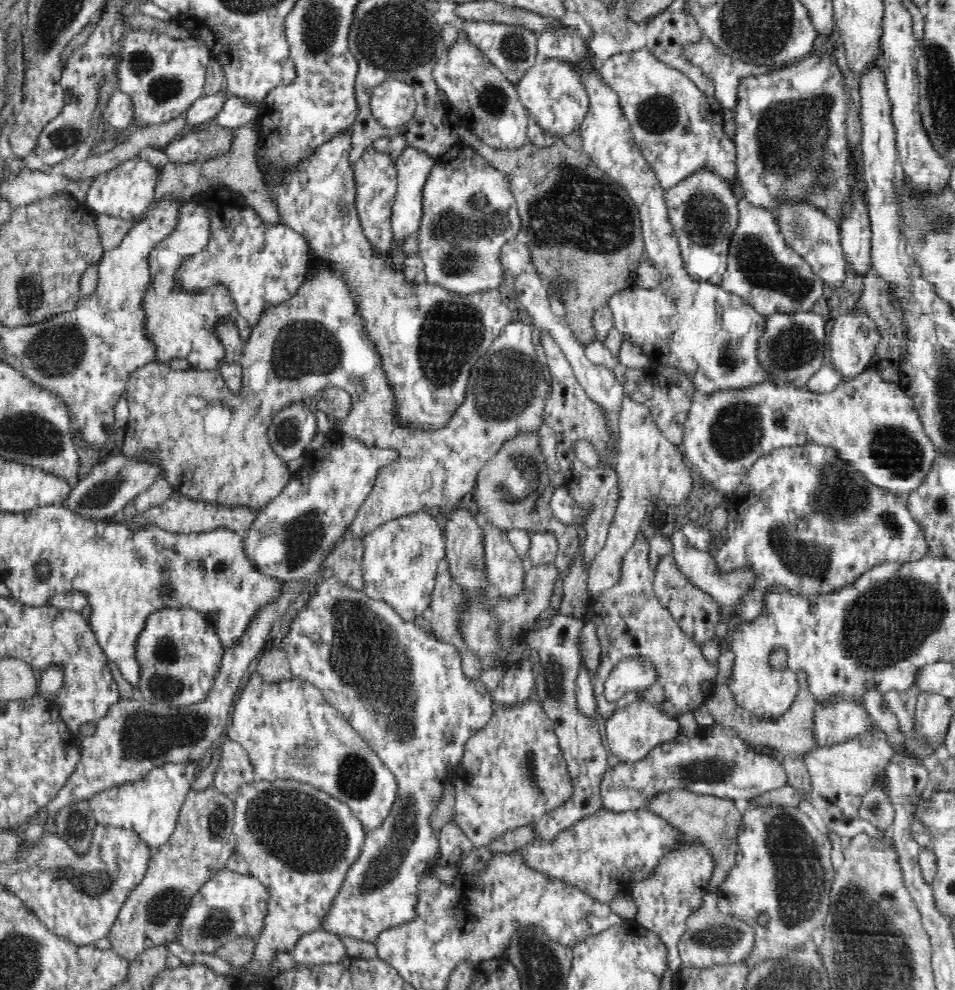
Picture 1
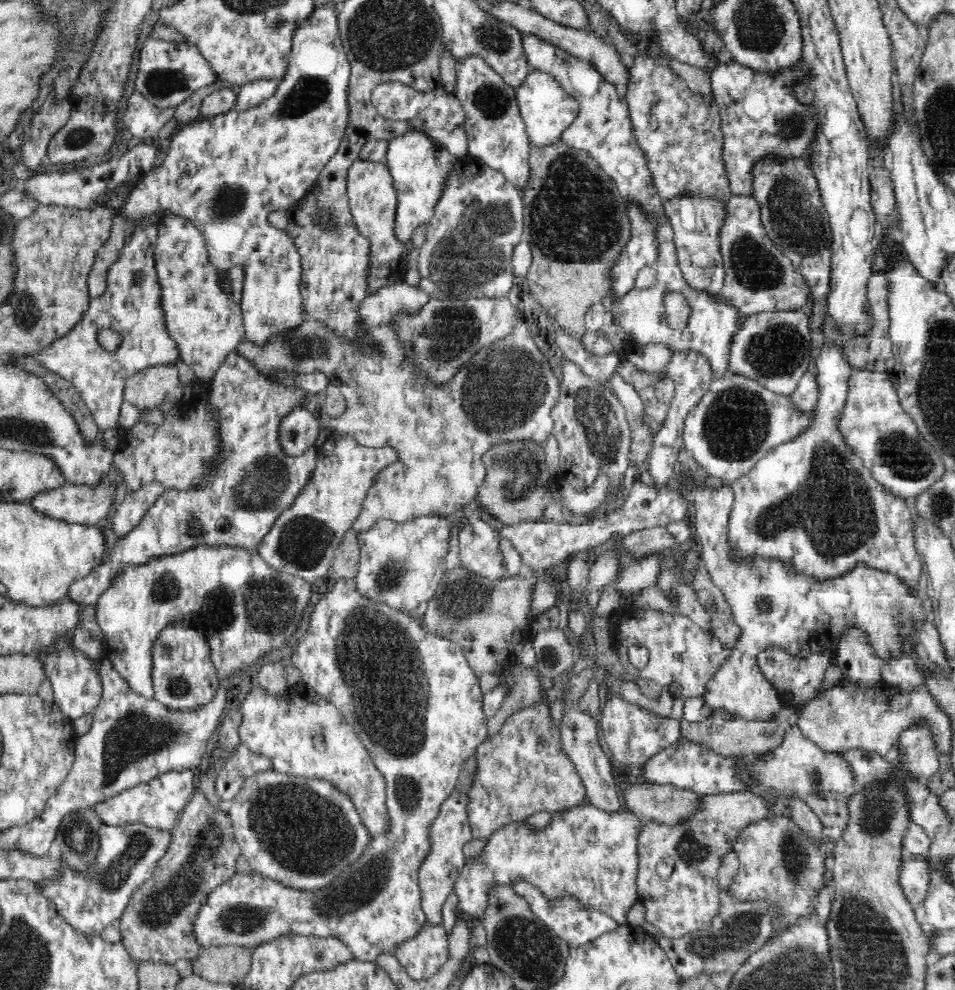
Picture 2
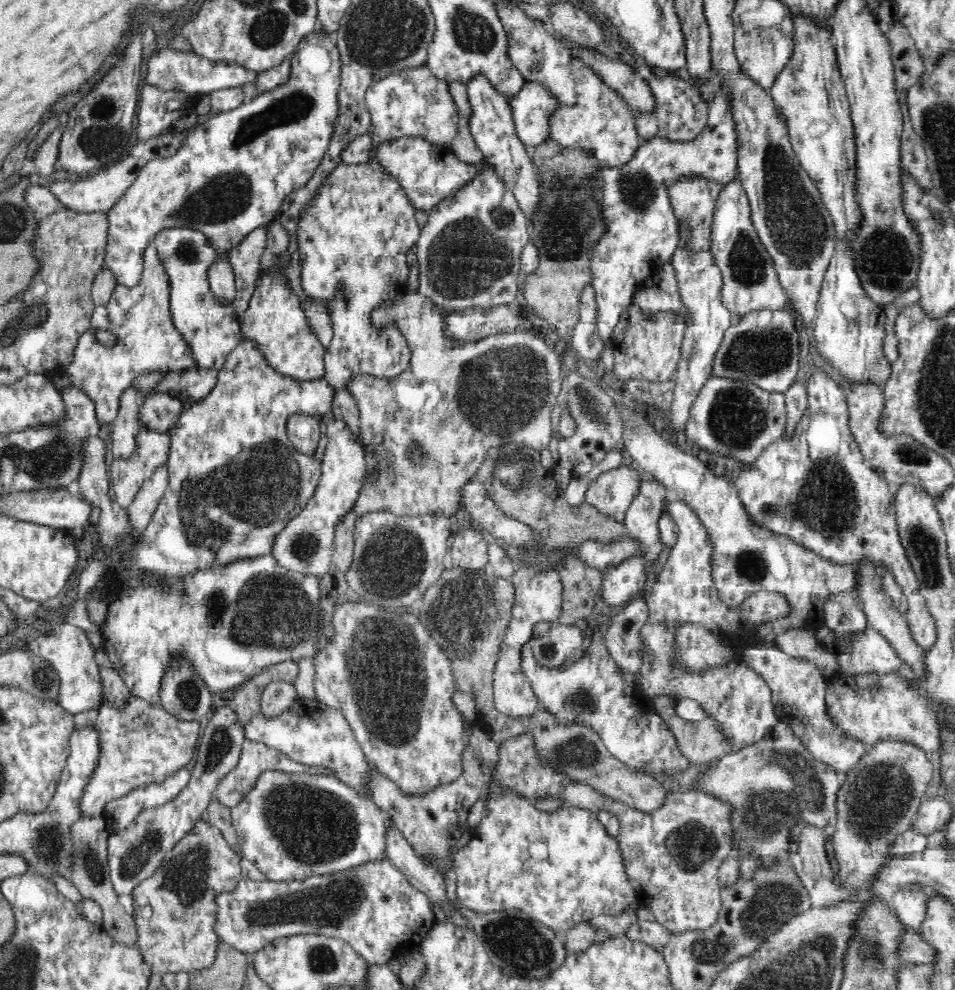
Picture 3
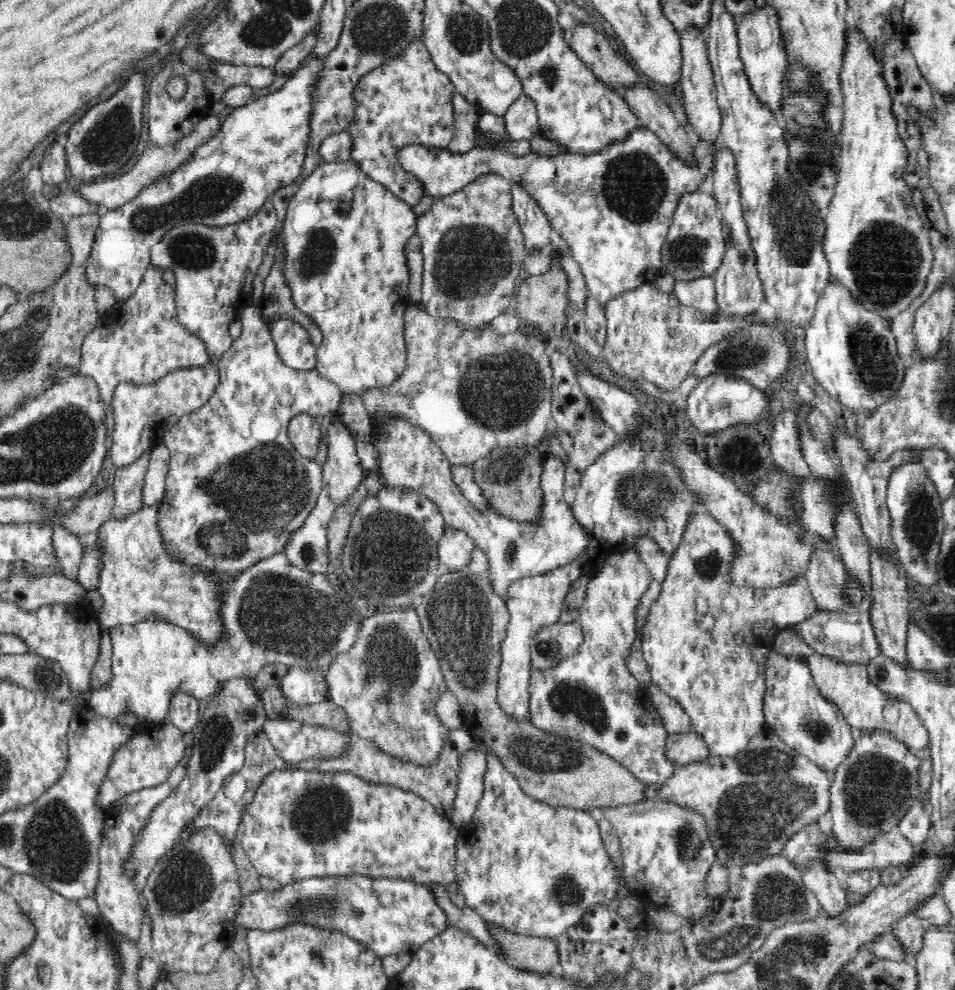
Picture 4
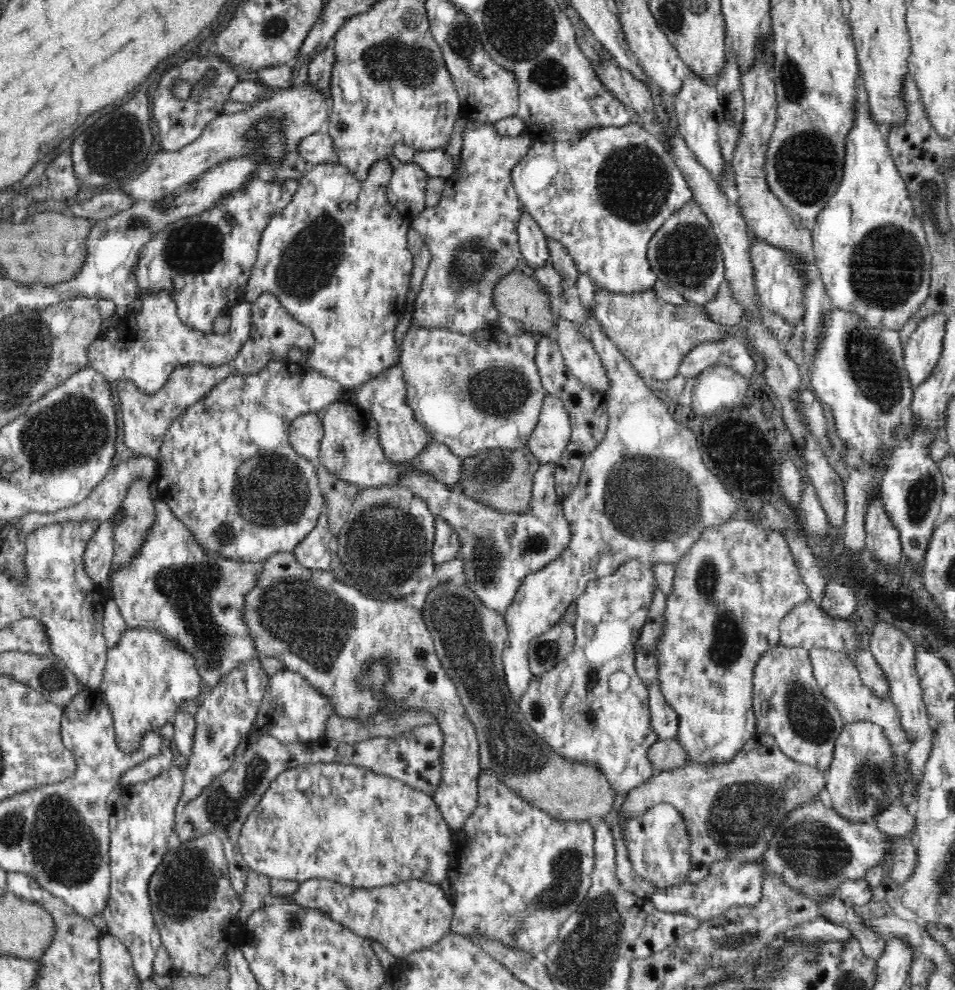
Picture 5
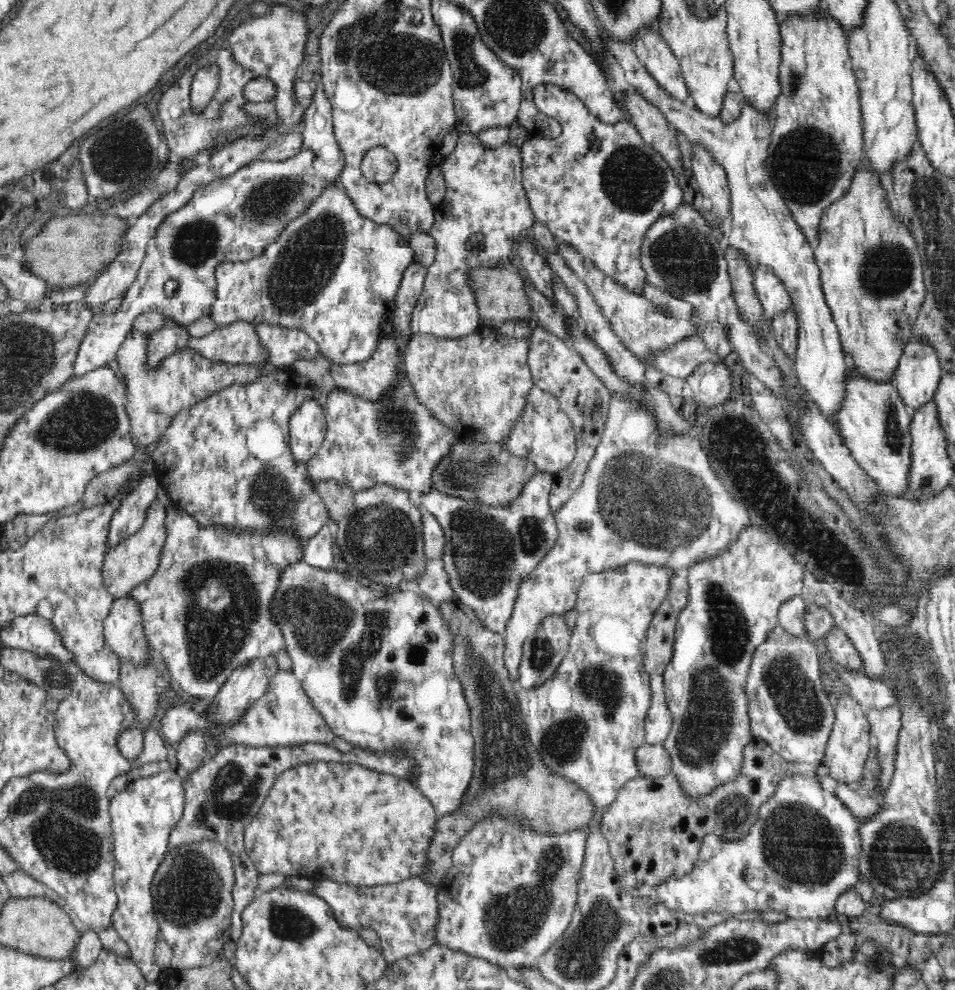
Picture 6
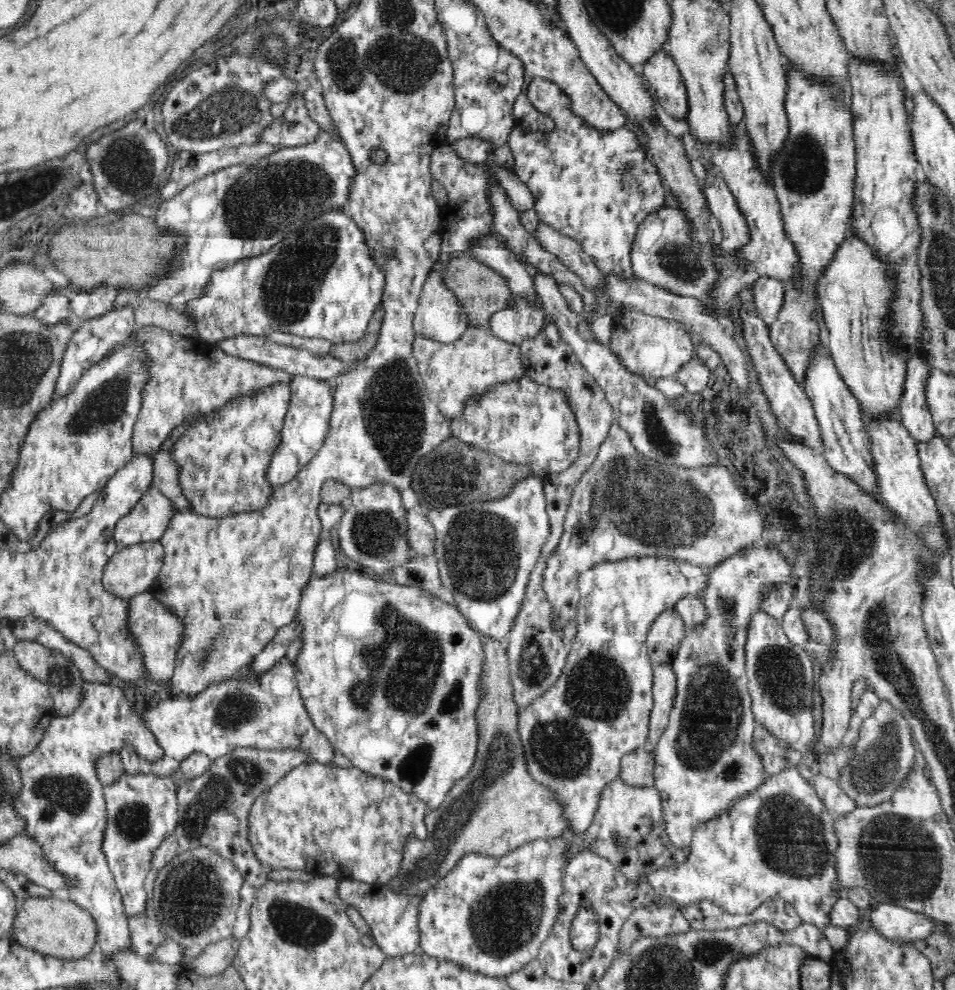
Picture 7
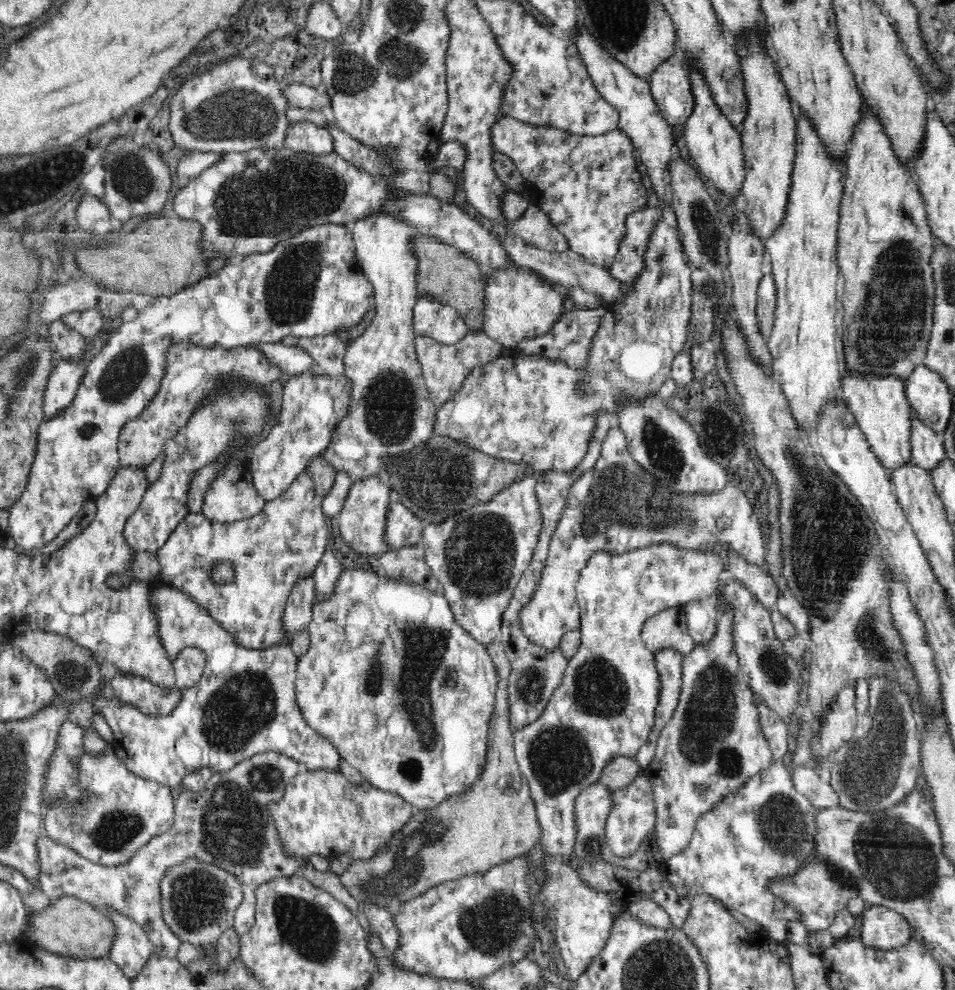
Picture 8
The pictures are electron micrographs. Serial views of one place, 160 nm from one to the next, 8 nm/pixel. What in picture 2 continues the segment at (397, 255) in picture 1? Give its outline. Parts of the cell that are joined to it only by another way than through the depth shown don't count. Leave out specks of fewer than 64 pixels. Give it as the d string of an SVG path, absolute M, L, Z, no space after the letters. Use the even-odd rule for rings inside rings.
M418 132L389 141L385 164L392 175L397 194L394 236L404 248L414 248L412 234L418 226L426 225L433 215L433 206L440 196L445 176L452 170L455 161L447 149L424 140Z

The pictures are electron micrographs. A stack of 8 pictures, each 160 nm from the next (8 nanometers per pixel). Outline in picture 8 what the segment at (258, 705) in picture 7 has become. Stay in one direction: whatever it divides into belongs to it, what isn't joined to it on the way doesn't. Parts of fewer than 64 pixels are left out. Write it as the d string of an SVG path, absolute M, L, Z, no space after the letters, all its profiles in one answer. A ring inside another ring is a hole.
M167 586L153 587L149 592L149 603L156 617L156 630L166 658L176 660L184 648L198 647L206 655L205 671L200 683L180 692L180 702L167 715L142 713L136 706L122 703L116 697L96 699L92 710L102 712L110 723L114 733L112 744L117 749L115 755L131 774L172 789L182 785L186 774L198 770L198 767L210 767L216 772L228 771L245 758L265 752L291 756L308 770L339 771L340 753L327 738L311 728L298 706L295 689L298 657L289 644L280 642L264 650L242 649L201 606L184 593Z

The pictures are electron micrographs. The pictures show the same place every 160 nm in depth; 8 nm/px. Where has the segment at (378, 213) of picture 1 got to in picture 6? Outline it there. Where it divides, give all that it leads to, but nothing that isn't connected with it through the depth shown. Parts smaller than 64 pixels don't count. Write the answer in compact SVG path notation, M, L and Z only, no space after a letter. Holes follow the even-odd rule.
M374 146L366 152L364 160L362 160L361 171L372 184L382 184L392 176L397 169L397 158L382 146ZM337 179L332 183L326 183L320 189L318 196L313 201L310 201L297 217L294 217L282 227L277 237L270 244L266 245L262 255L242 262L221 262L217 266L215 273L218 284L218 299L210 308L211 314L209 317L217 323L216 326L218 327L238 322L238 320L246 320L253 325L260 324L260 322L268 322L269 324L273 323L284 326L285 328L302 330L314 339L320 354L330 362L331 368L338 367L340 369L341 367L362 365L364 362L369 362L375 356L378 344L380 344L380 338L383 335L382 322L384 322L385 318L393 318L397 306L395 299L400 291L404 273L414 262L413 250L407 245L402 235L393 226L370 220L370 218L360 213L344 185Z

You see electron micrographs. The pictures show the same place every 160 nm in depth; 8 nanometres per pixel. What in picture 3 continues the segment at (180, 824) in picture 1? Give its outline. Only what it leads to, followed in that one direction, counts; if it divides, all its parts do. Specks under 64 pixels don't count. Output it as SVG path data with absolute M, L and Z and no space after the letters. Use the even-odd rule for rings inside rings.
M200 818L191 832L165 854L154 877L145 878L135 887L132 913L130 910L137 936L134 946L152 972L190 973L212 964L219 944L213 929L218 910L215 898L243 879L241 858L216 826Z

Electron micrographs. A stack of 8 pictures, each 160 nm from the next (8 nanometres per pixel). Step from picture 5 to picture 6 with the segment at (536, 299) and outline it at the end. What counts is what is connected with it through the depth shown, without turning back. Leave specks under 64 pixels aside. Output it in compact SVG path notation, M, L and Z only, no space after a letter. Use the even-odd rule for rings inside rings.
M509 265L475 269L472 275L473 288L477 293L482 326L500 329L507 319L518 319L522 323L529 324L529 326L536 324L538 319L535 317L533 303L529 292L527 292L527 284L529 282L516 269L513 269Z

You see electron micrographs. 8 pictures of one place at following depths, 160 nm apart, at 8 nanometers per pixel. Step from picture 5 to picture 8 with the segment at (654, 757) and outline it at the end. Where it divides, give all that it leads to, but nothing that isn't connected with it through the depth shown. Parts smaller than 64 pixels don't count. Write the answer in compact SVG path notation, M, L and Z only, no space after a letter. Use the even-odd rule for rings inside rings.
M621 756L614 758L614 761L603 771L600 782L606 784L612 791L632 785L644 774L643 768L635 757Z

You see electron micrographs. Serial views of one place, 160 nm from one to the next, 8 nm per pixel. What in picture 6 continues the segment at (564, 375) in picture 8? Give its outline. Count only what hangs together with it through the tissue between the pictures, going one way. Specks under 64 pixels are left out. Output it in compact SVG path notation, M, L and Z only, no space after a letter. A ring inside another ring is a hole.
M698 336L698 337L691 337L690 339L689 338L685 338L684 340L680 340L680 342L678 342L678 344L674 344L674 346L672 346L672 348L670 348L670 350L664 350L663 354L662 355L659 355L654 361L653 361L653 364L652 366L654 366L654 362L656 362L656 360L658 360L658 364L660 364L660 366L662 366L662 370L664 370L664 372L668 372L668 374L672 374L672 376L678 376L678 378L686 378L686 376L691 376L692 373L694 373L696 371L696 368L698 368L698 366L701 366L702 364L707 364L708 362L712 362L712 363L715 363L715 364L721 364L721 363L728 363L731 359L727 359L727 358L721 358L717 352L714 352L712 349L710 349L710 347L708 347L708 345L706 345L706 343L704 343L704 339L702 339L701 336ZM534 386L530 390L522 420L517 423L510 439L503 446L518 457L529 458L536 465L537 472L555 475L564 470L574 458L575 430L569 416L561 409L558 399L550 391Z

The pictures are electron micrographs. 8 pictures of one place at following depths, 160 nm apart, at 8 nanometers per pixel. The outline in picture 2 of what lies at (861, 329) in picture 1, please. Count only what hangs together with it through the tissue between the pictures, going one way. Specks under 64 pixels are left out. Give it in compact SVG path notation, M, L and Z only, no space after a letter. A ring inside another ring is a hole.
M834 340L834 344L830 344L830 346L824 345L822 350L820 350L820 356L816 358L815 364L817 369L816 380L818 381L818 387L820 387L820 398L818 398L814 409L816 411L814 425L800 437L794 438L792 442L773 447L762 454L745 475L740 476L736 482L730 484L734 495L726 531L730 561L735 562L735 564L741 564L742 562L754 561L761 558L763 561L781 562L792 572L802 575L802 577L814 578L820 582L845 577L850 570L854 570L854 568L862 565L872 569L883 570L890 574L896 574L899 578L910 583L910 586L918 586L923 581L922 559L918 556L917 534L914 532L916 525L914 525L912 510L908 508L908 504L906 504L902 497L892 495L872 478L871 472L864 468L862 461L855 456L852 449L844 442L835 426L839 410L844 406L849 389L848 380L852 374L849 359L842 354L842 348Z

